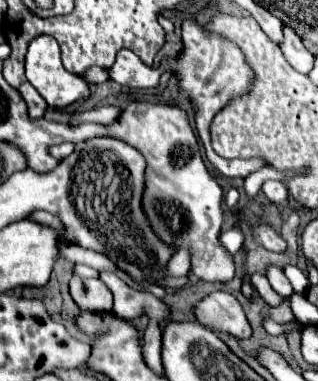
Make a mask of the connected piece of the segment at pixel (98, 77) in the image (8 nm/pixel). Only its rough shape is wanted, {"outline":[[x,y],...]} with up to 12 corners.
{"outline":[[96,66],[81,76],[93,85],[109,79],[108,70]]}

